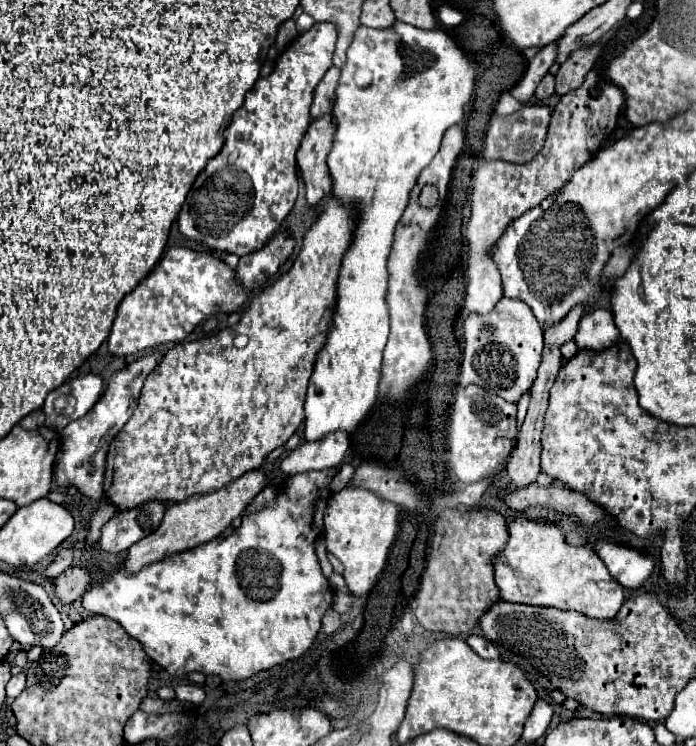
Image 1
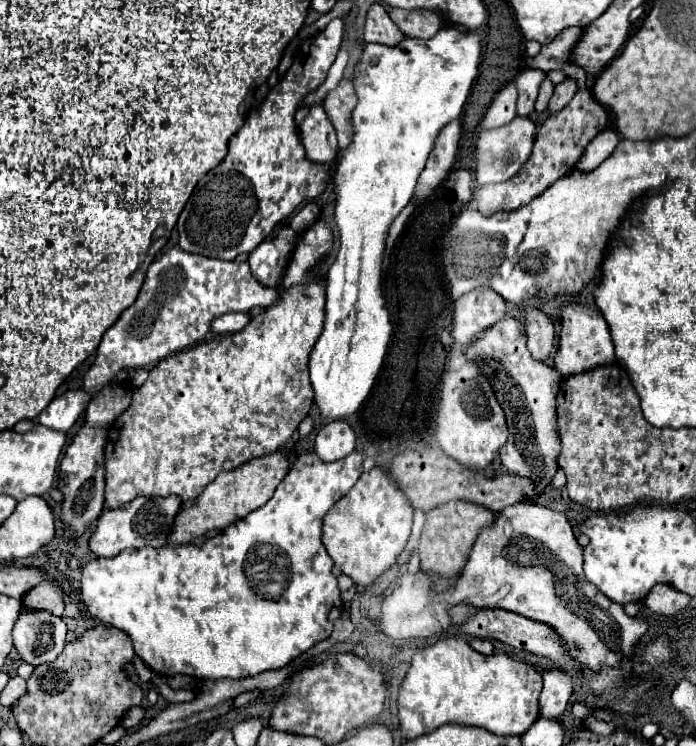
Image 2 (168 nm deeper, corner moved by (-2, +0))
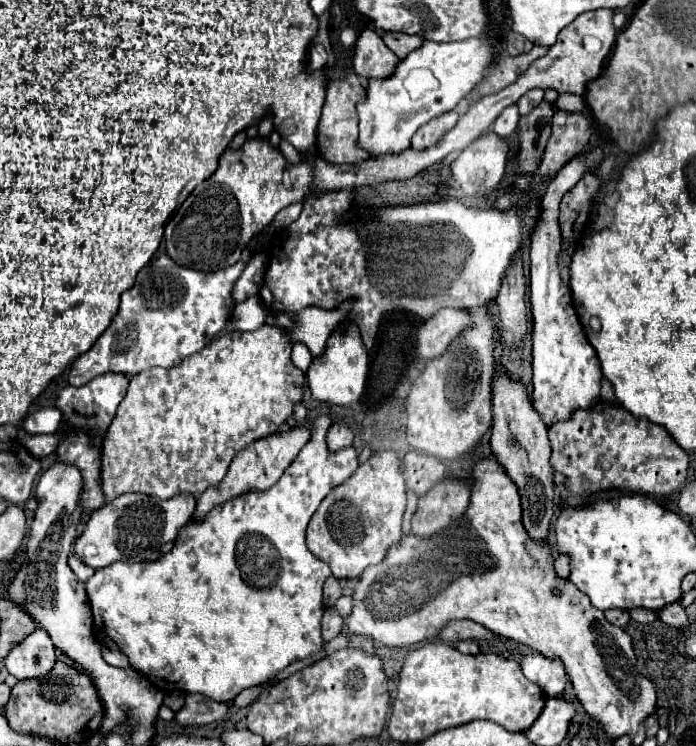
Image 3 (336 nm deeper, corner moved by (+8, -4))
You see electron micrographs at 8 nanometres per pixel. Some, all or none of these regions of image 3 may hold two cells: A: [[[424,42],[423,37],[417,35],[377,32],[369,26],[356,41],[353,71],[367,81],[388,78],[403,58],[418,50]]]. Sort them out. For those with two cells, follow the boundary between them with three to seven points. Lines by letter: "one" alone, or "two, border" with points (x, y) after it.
A: two, border (380, 32), (379, 34), (383, 42), (401, 60)

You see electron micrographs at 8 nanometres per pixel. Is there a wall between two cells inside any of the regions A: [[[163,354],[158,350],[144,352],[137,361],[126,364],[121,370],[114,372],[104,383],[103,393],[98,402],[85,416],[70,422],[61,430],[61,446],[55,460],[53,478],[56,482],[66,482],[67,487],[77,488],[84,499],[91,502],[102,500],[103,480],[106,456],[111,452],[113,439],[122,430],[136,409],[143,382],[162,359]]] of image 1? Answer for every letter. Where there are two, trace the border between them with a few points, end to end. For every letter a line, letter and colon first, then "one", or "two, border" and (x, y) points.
A: one

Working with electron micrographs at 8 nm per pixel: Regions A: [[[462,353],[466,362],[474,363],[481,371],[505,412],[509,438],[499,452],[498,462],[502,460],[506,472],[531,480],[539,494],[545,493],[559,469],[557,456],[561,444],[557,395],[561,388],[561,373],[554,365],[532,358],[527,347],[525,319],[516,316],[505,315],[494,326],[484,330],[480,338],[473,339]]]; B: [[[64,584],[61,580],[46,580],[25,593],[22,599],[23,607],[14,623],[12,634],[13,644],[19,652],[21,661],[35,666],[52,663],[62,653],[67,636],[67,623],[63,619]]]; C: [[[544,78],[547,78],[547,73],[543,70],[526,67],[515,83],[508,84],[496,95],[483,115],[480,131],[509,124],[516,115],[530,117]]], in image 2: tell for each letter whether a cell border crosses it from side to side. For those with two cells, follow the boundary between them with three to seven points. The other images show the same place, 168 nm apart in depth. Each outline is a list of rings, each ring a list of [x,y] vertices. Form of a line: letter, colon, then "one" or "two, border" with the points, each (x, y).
A: one
B: two, border (23, 607), (48, 609), (61, 617)
C: two, border (515, 83), (516, 99), (517, 114)

